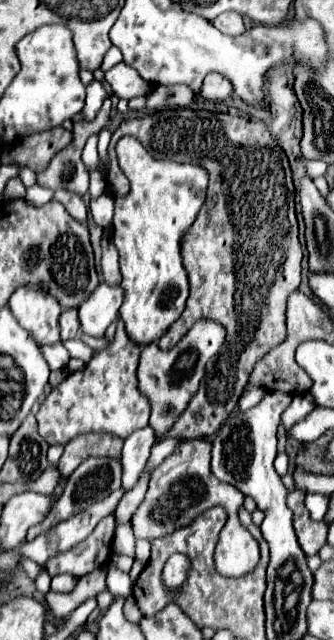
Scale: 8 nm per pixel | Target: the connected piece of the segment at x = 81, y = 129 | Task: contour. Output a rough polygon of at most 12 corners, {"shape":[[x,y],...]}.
{"shape":[[106,98],[92,122],[74,124],[72,142],[38,174],[38,184],[88,192],[80,154],[110,118]]}

